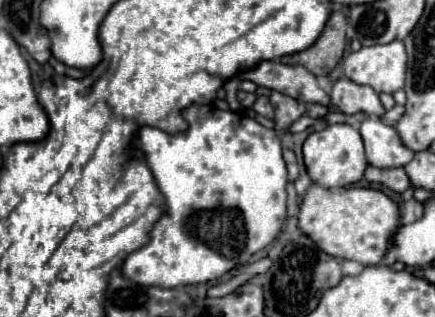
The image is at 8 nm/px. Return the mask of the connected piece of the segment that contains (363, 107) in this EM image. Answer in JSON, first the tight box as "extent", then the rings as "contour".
{"extent":[331,79,385,117],"contour":[[[339,79],[331,87],[331,103],[335,105],[337,111],[345,115],[355,115],[355,113],[367,113],[371,117],[385,115],[385,107],[381,107],[379,95],[371,87],[357,85],[349,79]]]}

